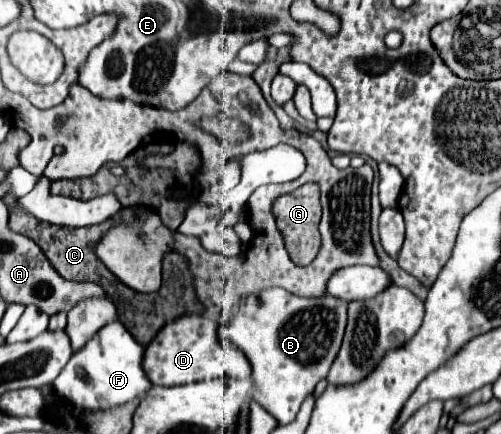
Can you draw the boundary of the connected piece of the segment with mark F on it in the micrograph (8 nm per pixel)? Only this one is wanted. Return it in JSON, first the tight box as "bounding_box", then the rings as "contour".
{"bounding_box":[55,320,151,410],"contour":[[[115,320],[103,326],[81,350],[77,350],[55,380],[55,392],[69,404],[89,410],[105,410],[143,396],[151,382],[143,372],[143,346],[133,340],[127,328]]]}

